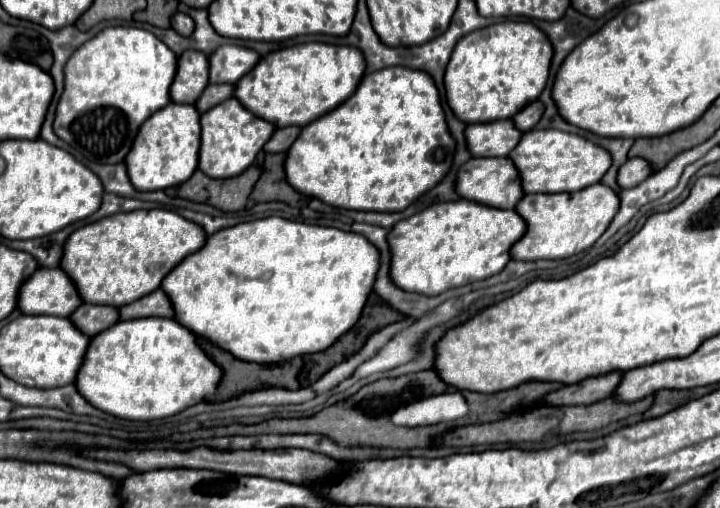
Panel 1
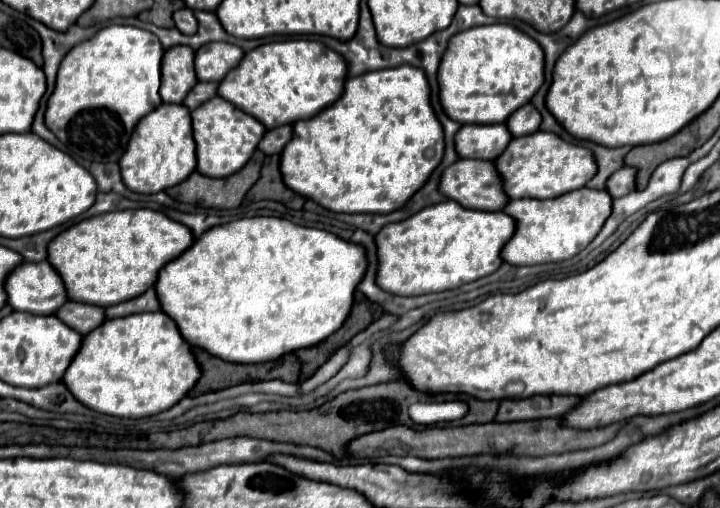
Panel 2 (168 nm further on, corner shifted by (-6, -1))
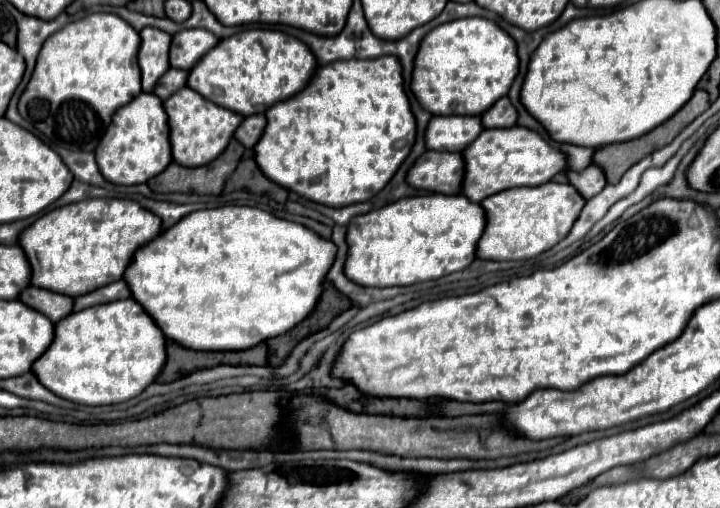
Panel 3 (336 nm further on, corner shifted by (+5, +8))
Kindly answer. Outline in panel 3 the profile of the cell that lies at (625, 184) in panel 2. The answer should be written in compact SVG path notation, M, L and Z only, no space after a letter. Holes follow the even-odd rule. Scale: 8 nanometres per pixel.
M589 166L583 172L569 172L569 182L589 200L595 194L599 194L605 186L607 186L607 178L605 172L601 170L601 166Z

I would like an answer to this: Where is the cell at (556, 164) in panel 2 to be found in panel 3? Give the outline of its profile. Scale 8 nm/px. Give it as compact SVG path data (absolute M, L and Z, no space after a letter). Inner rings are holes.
M525 126L483 130L483 134L463 152L465 156L465 180L463 196L473 202L481 202L491 194L503 192L515 186L539 186L553 180L567 166L567 158L559 148L553 148L535 130Z

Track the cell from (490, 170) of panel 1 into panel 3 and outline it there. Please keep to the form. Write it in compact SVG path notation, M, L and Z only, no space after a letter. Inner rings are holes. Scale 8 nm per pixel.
M427 150L423 156L419 156L407 174L407 182L411 186L441 194L461 194L463 178L465 178L463 154L435 150Z

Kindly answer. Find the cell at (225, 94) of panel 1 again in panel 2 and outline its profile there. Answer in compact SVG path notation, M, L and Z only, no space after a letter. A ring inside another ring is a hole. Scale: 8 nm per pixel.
M196 83L196 85L190 89L190 93L188 93L188 97L184 99L182 105L190 107L190 111L192 111L192 109L198 107L200 103L216 97L216 89L218 89L218 83Z

